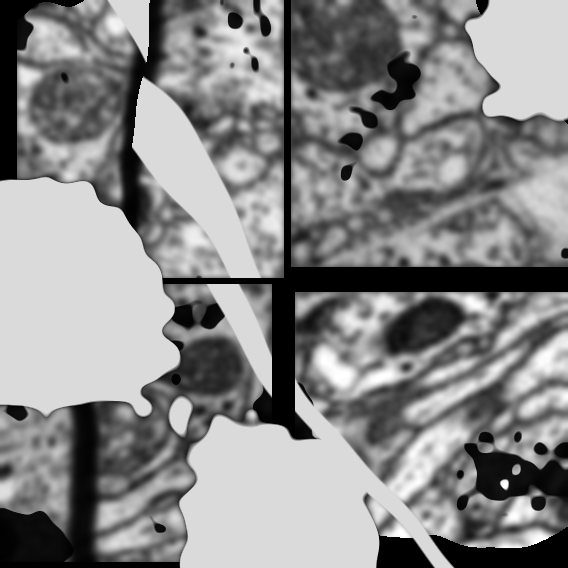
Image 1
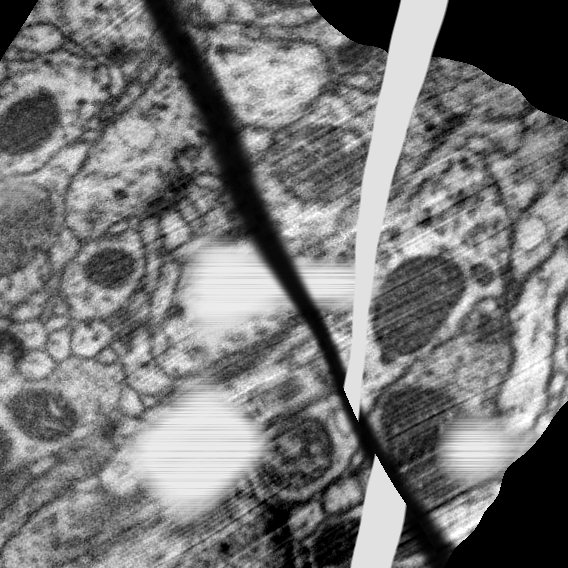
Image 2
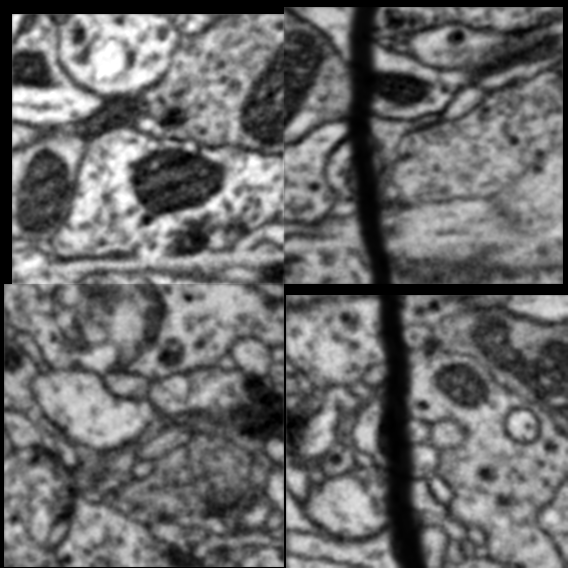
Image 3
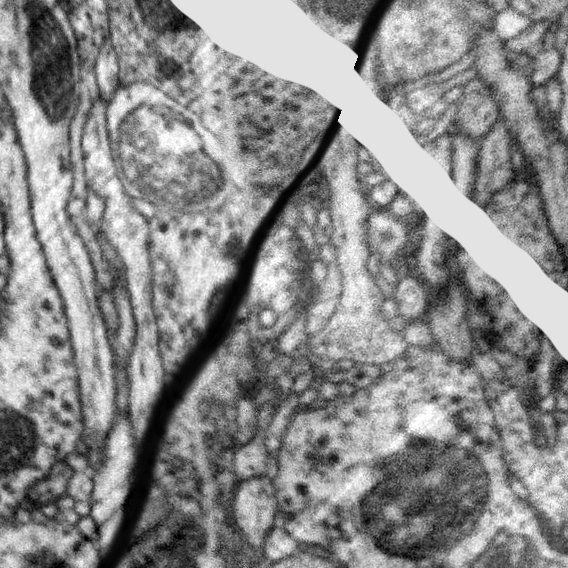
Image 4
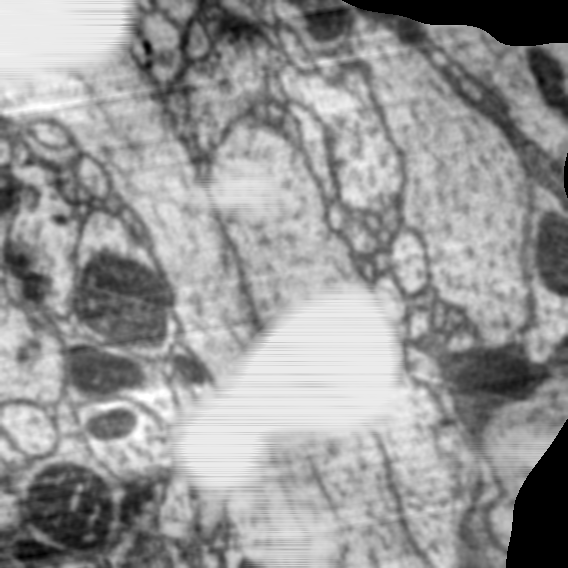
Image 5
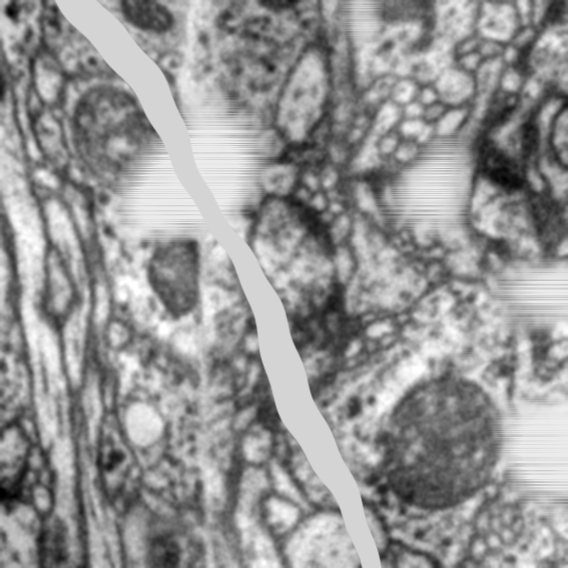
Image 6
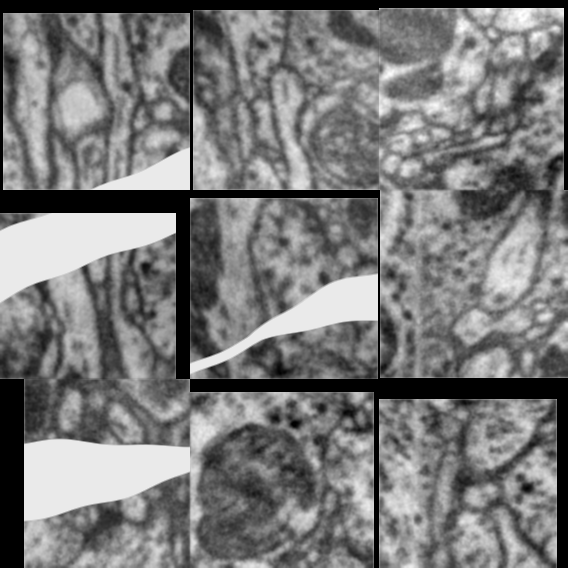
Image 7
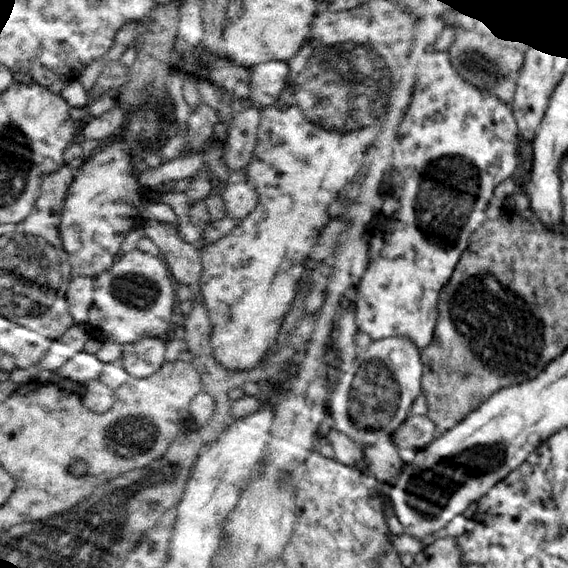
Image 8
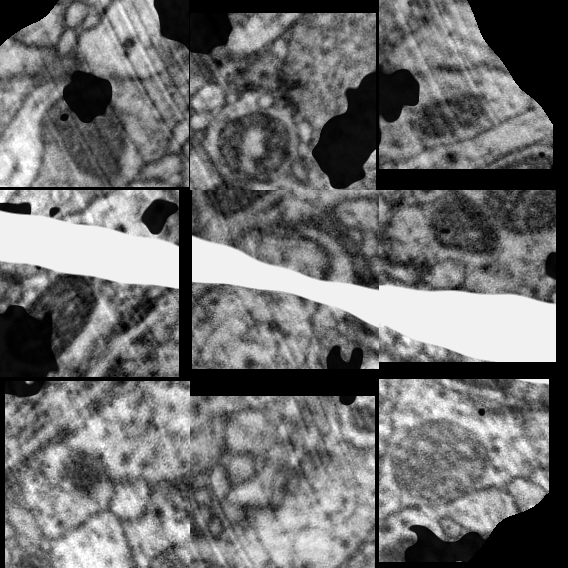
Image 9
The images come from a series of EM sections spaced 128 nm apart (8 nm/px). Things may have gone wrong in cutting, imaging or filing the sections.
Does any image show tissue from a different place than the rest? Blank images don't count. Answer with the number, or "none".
5

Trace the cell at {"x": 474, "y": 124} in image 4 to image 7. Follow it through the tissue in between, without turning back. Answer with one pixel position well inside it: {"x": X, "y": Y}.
{"x": 419, "y": 53}

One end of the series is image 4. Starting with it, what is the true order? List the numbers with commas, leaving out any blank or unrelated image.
4, 6, 7, 1, 9, 2, 8, 3

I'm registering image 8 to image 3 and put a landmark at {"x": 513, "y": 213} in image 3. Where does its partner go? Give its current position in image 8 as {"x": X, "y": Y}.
{"x": 275, "y": 539}

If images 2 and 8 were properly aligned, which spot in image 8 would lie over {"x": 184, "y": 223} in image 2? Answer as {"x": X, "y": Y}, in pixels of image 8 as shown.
{"x": 176, "y": 233}

